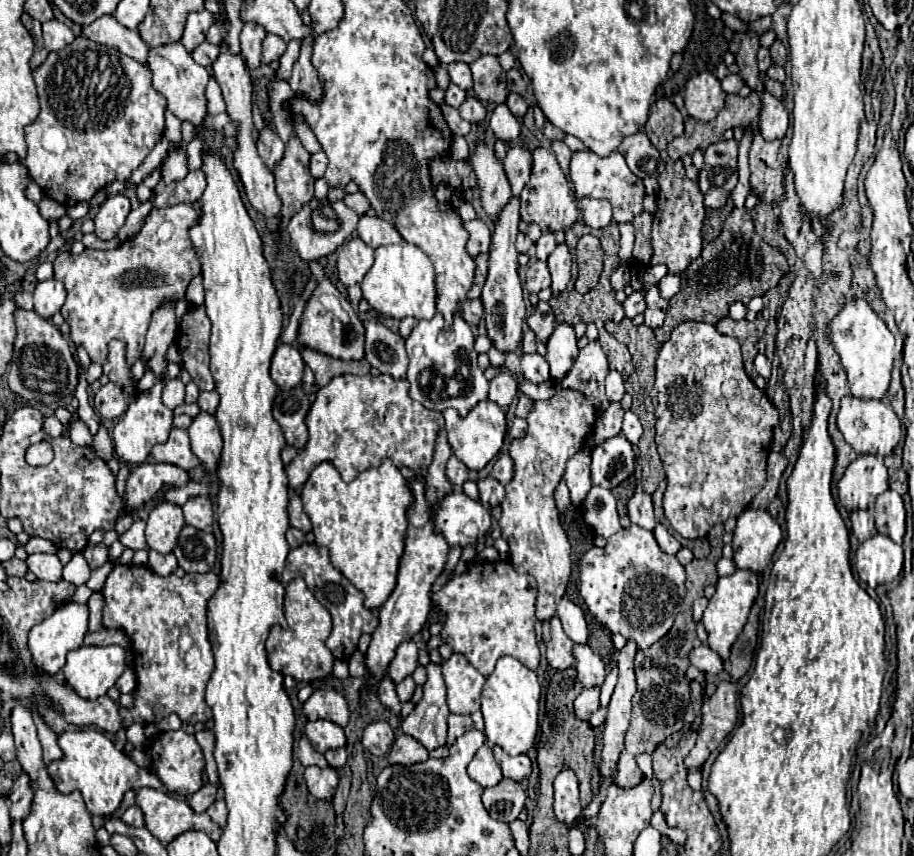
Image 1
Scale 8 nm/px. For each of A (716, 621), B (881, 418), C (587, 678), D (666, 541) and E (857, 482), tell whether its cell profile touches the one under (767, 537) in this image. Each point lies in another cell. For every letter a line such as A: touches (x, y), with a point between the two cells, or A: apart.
A: touches (748, 569)
B: apart
C: apart
D: apart
E: apart

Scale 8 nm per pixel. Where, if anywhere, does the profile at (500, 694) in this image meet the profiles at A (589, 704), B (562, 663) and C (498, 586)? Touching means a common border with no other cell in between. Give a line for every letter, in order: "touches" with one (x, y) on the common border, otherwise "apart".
A: apart
B: apart
C: touches (515, 659)

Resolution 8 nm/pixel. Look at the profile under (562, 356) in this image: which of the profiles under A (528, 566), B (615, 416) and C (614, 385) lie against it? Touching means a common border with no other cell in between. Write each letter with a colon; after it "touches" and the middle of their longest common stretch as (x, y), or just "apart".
A: touches (568, 369)
B: apart
C: apart

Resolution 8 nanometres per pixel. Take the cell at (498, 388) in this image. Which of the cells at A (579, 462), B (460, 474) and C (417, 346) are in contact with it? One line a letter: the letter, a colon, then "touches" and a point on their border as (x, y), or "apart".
A: apart
B: apart
C: touches (488, 389)

